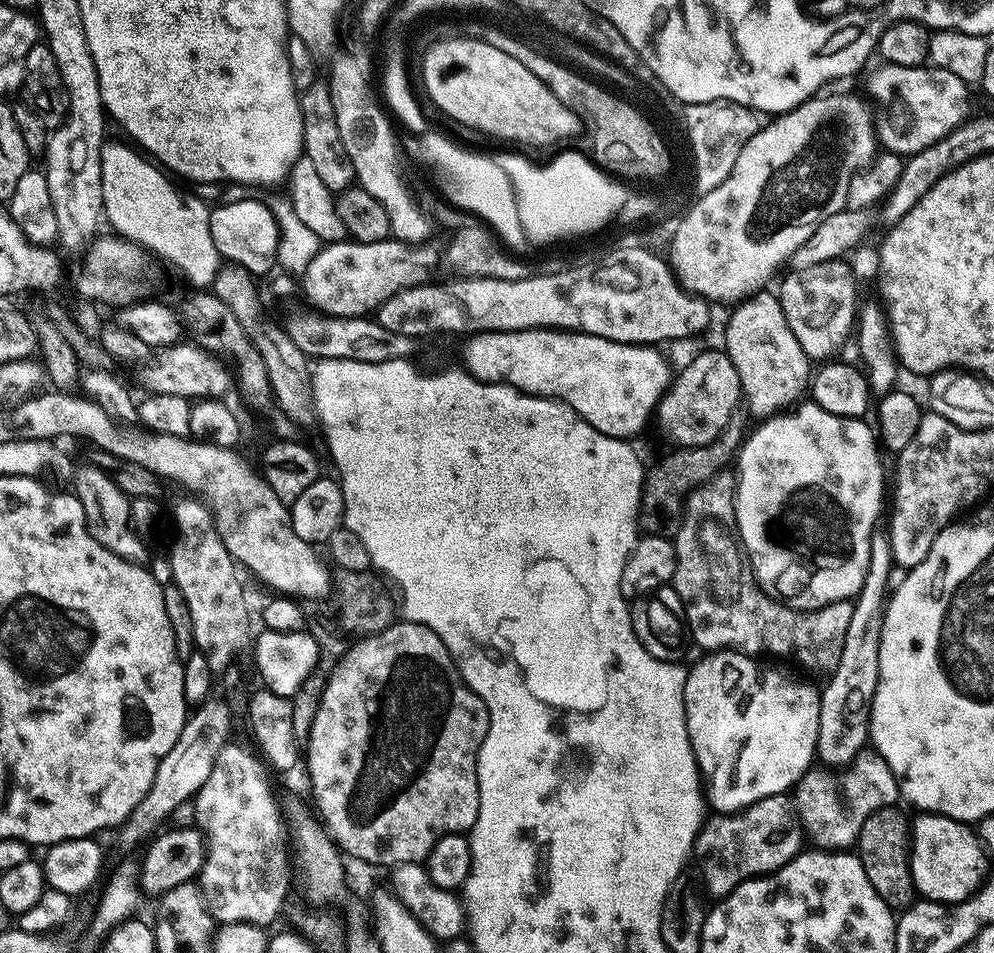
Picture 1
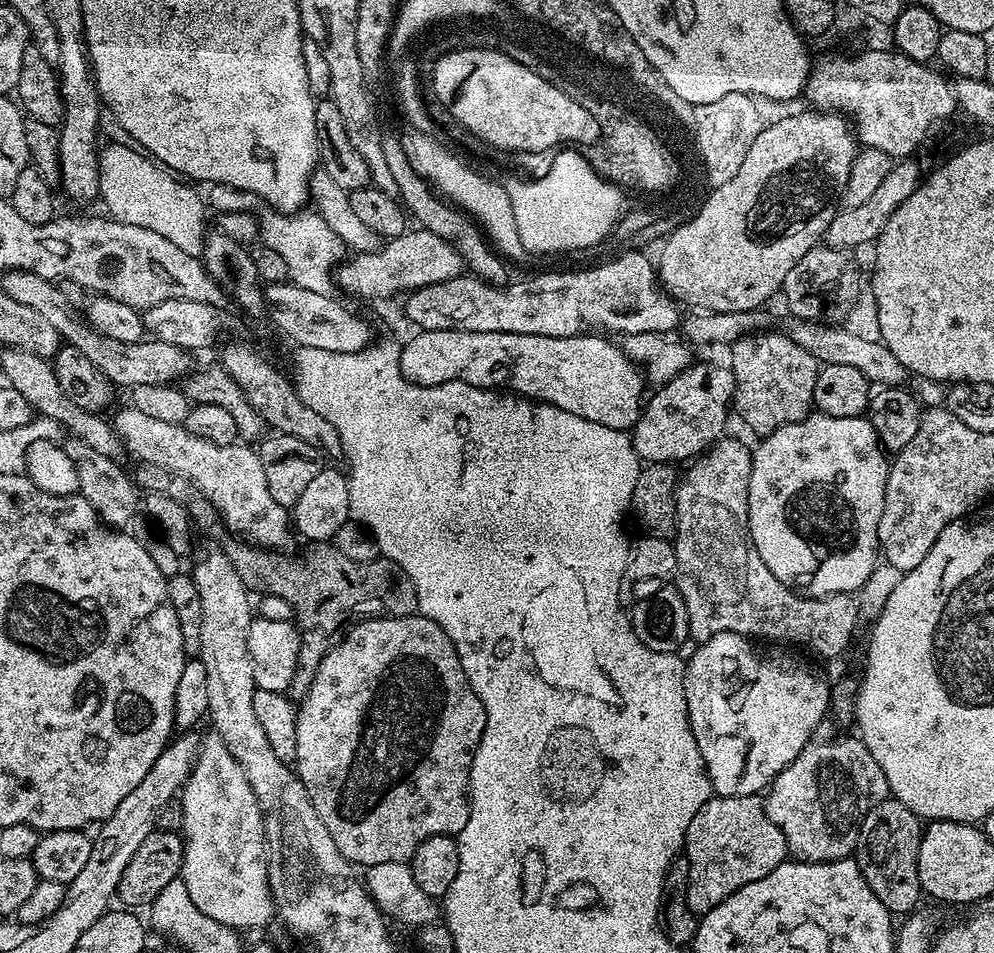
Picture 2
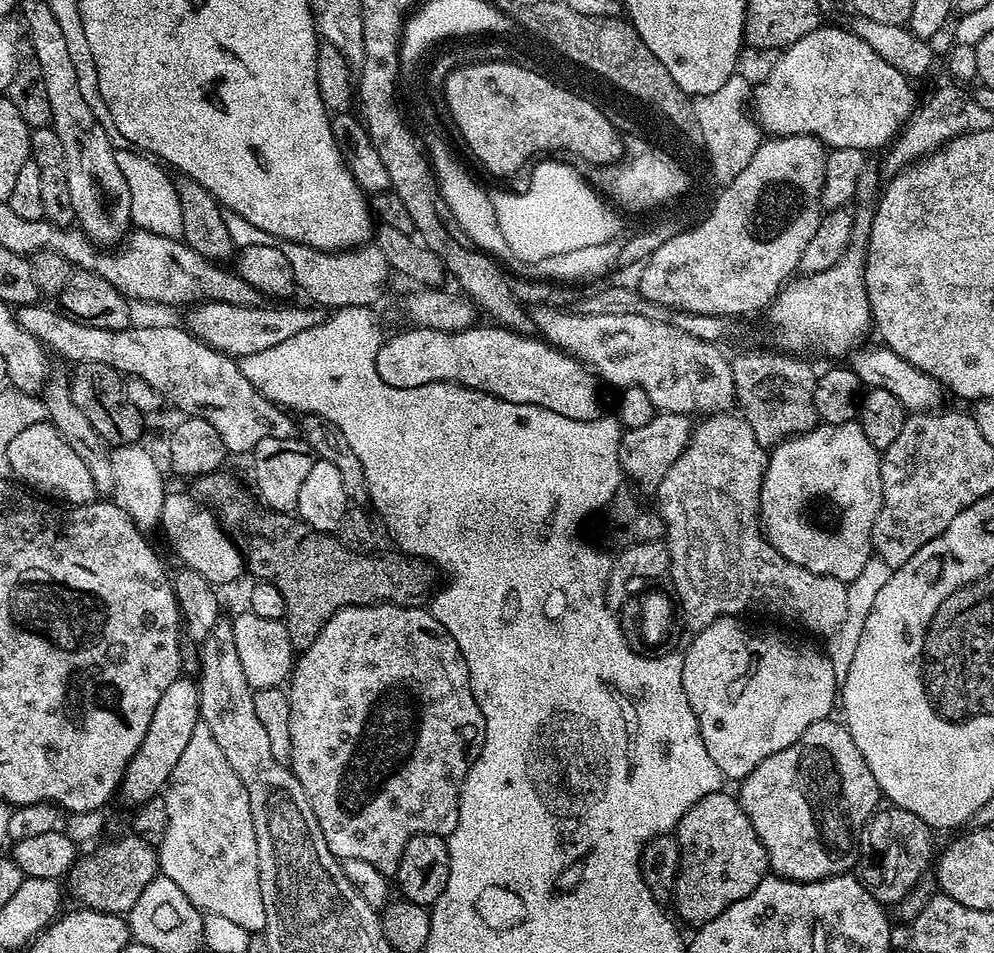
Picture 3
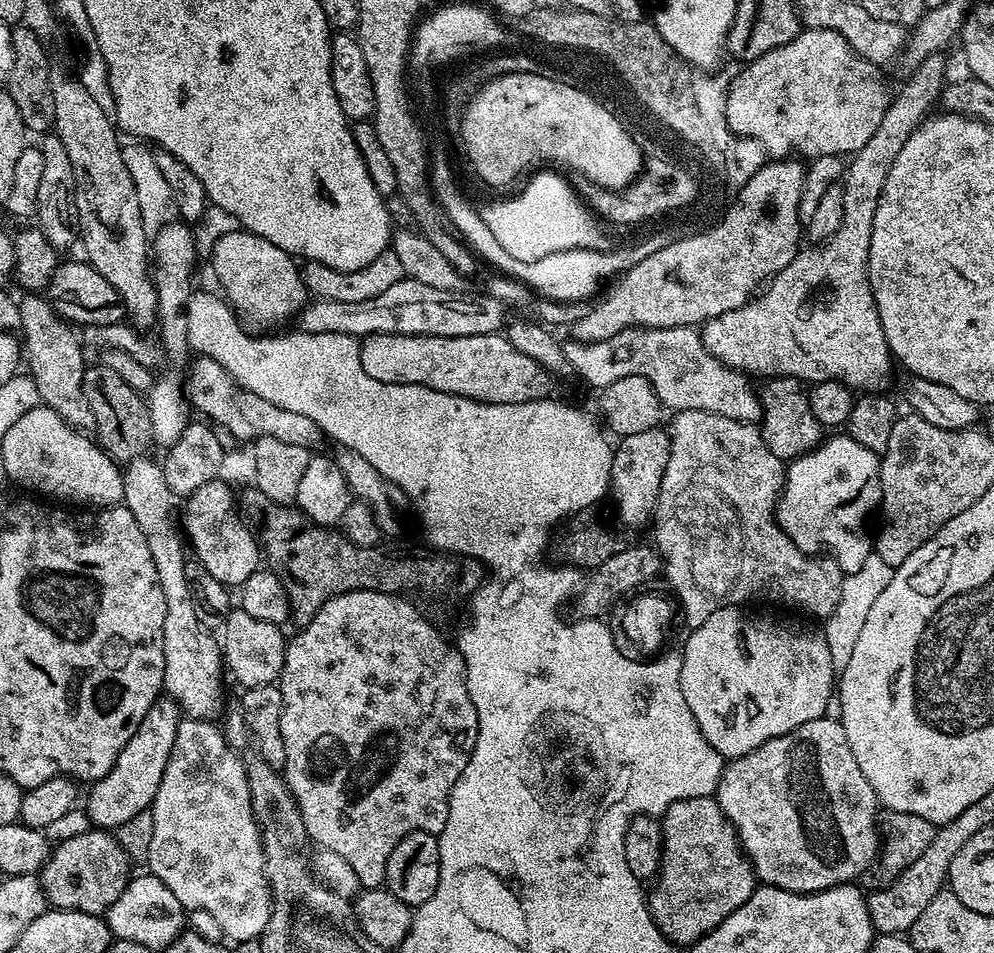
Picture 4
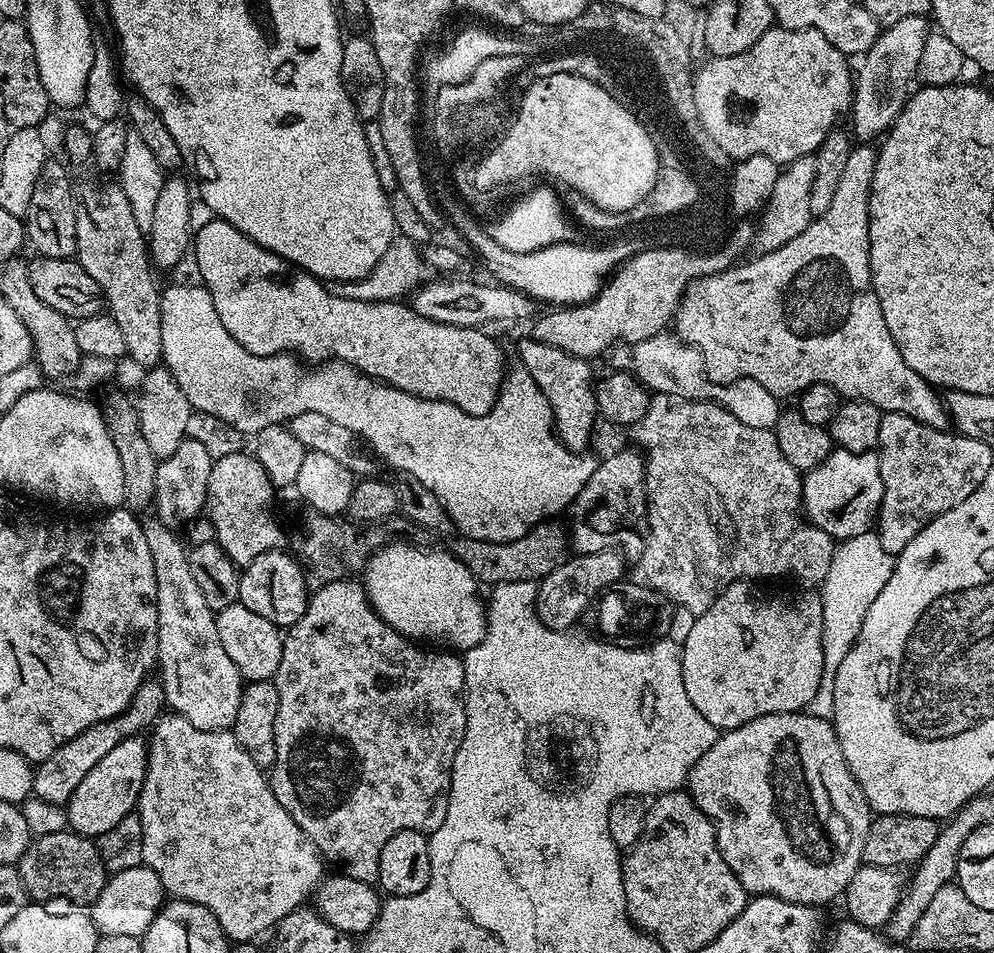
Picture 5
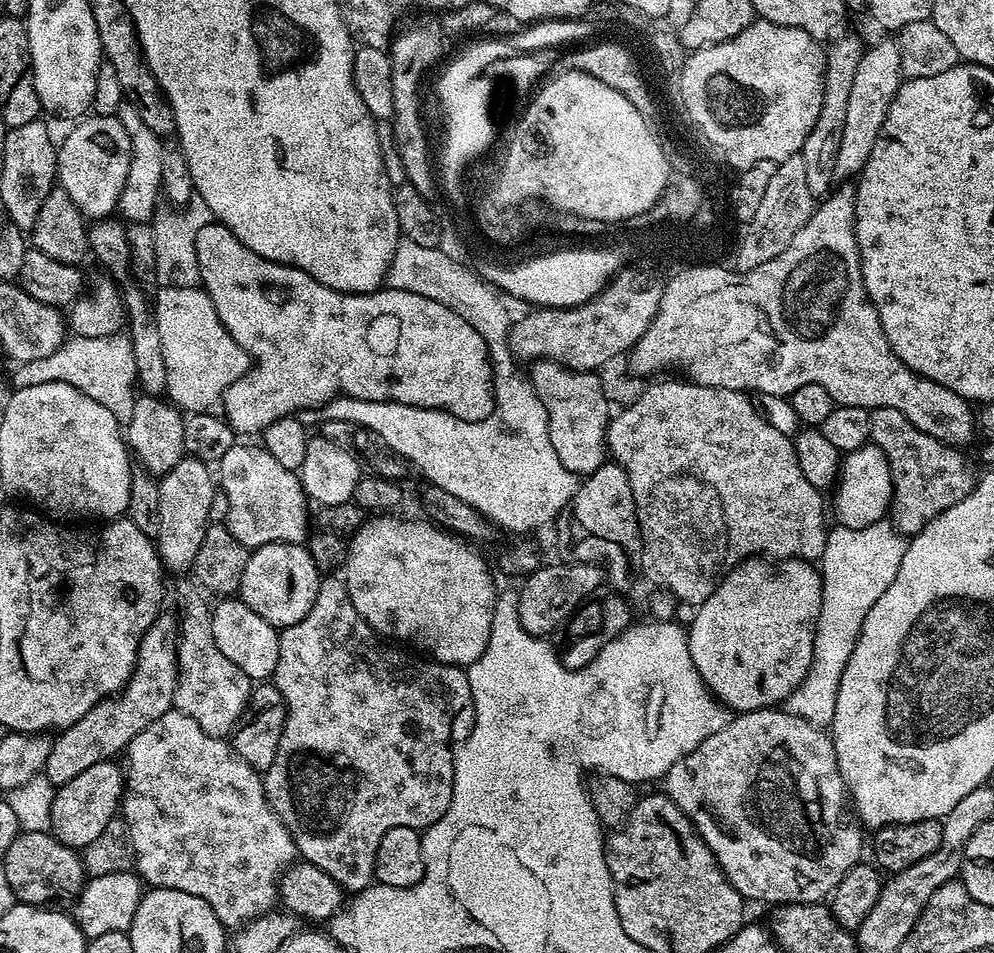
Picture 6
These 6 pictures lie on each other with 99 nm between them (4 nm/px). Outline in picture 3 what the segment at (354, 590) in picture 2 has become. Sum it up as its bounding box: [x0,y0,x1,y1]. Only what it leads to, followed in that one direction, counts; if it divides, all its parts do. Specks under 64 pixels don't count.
[191,470,437,653]

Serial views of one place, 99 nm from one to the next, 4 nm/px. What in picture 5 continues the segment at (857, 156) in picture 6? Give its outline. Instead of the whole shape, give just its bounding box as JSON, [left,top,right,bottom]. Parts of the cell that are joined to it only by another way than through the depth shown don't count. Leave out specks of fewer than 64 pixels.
[850,16,930,141]

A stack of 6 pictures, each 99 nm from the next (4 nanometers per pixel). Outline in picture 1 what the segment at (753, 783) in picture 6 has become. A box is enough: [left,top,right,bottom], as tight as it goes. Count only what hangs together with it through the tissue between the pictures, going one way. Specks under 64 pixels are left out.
[794,746,901,850]

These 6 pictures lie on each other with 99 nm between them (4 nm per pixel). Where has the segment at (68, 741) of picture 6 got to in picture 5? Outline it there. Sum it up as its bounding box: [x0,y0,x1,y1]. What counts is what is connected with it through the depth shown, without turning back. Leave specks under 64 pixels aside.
[32,679,165,806]

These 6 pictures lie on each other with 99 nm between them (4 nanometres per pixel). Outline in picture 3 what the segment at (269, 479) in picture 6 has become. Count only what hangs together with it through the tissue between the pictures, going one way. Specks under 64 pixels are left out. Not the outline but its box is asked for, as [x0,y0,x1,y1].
[160,491,245,585]

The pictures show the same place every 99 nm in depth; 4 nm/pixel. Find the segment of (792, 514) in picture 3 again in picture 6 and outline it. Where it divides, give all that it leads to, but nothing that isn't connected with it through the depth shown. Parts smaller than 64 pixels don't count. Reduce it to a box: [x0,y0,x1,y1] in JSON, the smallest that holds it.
[834,443,892,530]

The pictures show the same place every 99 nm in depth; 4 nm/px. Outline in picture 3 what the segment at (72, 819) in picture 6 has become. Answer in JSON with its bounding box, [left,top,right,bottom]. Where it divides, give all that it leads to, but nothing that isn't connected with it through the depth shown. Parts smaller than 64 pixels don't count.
[120,676,200,806]

